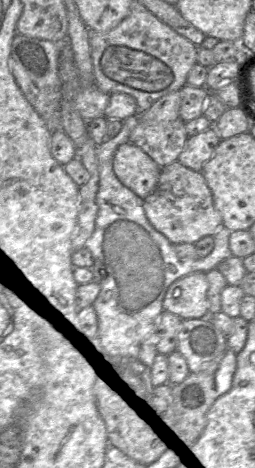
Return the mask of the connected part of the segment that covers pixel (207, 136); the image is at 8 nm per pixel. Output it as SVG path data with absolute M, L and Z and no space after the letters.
M214 127L190 136L178 161L184 166L202 172L204 165L213 156L221 138Z

